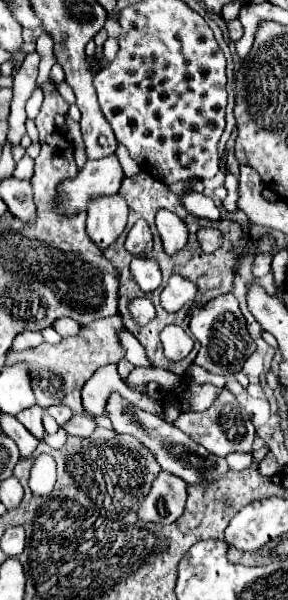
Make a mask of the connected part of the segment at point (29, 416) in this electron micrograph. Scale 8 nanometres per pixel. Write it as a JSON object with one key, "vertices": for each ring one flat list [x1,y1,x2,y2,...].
{"vertices":[[33,405,33,407,29,407,29,409,25,409,25,411,21,411,21,413,17,415,17,419,19,419,33,435,37,435,37,437,43,441,45,429,43,429,41,417,43,417,43,409,41,409,39,405]]}

